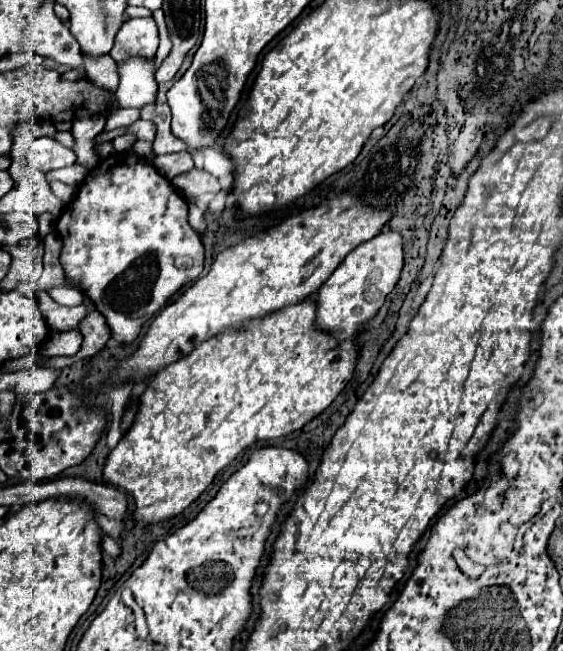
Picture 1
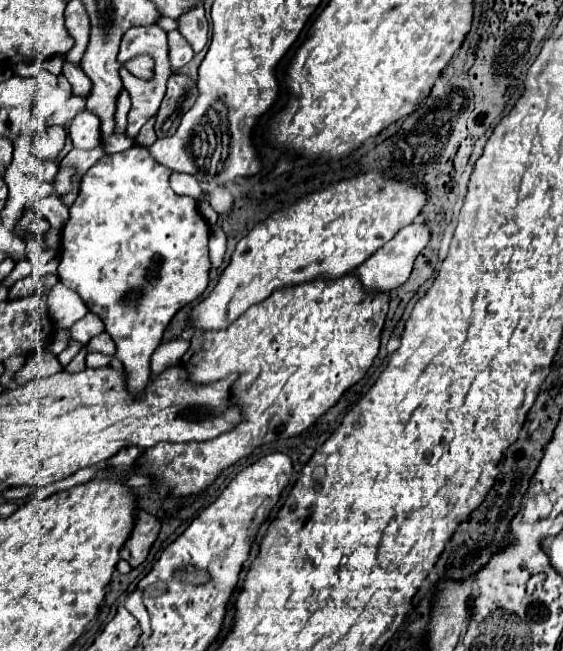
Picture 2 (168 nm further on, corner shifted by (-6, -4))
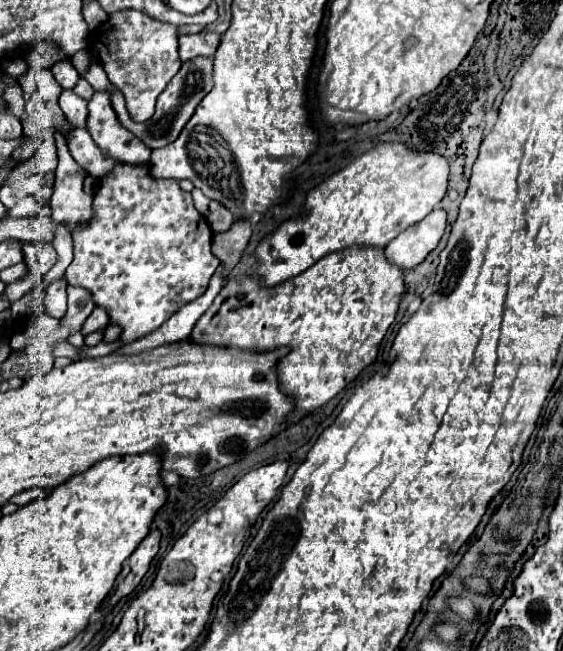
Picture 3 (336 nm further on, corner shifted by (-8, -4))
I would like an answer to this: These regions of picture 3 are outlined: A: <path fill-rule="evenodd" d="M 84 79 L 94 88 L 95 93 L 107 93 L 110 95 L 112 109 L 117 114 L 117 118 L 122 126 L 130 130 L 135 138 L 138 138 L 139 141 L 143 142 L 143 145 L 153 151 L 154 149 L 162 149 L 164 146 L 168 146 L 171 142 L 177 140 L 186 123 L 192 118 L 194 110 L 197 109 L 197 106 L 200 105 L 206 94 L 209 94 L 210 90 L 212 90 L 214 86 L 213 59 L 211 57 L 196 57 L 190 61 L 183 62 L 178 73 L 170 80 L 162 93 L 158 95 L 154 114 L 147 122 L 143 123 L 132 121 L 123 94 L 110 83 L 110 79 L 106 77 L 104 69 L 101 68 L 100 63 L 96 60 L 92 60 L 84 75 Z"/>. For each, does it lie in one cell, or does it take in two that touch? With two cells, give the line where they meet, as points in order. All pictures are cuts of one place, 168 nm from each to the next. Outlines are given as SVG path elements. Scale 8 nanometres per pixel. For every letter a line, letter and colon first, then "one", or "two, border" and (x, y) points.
A: one

